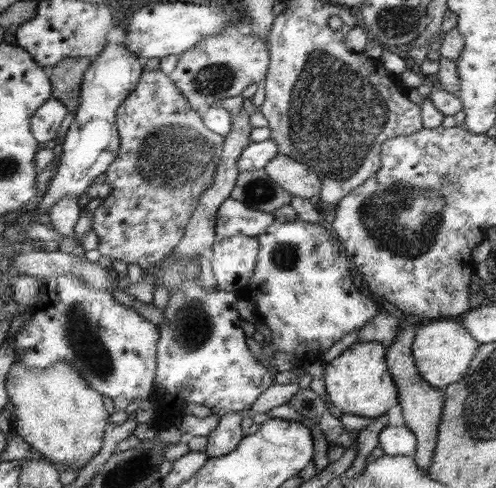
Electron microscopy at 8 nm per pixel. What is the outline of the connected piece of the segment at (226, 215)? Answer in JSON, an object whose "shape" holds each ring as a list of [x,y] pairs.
{"shape":[[[231,196],[222,201],[215,216],[217,239],[226,236],[244,235],[256,237],[275,221],[272,213],[250,208]]]}

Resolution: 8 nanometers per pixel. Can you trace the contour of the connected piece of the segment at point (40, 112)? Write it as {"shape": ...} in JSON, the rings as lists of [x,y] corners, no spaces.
{"shape":[[[51,97],[31,116],[30,128],[34,138],[44,143],[56,140],[57,132],[68,113],[68,108],[62,102]]]}

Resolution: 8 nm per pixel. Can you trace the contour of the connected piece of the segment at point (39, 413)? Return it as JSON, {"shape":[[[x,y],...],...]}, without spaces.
{"shape":[[[65,360],[54,362],[50,368],[24,368],[20,362],[14,362],[10,374],[5,381],[5,389],[9,402],[13,404],[15,412],[16,435],[26,441],[31,448],[38,450],[50,463],[64,464],[66,469],[79,472],[78,467],[86,465],[101,448],[104,432],[106,431],[110,414],[106,410],[104,395],[95,391],[90,383],[82,379],[78,370]]]}

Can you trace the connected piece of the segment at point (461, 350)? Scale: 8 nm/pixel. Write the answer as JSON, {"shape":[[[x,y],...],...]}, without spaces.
{"shape":[[[434,319],[419,322],[411,347],[416,369],[422,379],[434,388],[443,390],[447,385],[458,383],[467,375],[480,344],[455,319]]]}

